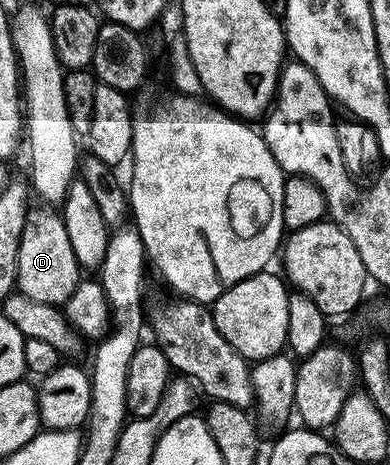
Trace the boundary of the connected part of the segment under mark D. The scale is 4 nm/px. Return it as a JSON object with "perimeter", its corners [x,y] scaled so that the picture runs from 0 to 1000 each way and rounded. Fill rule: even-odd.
{"perimeter":[[[79,447],[67,462],[62,505],[51,514],[41,622],[92,652],[159,660],[185,634],[185,626],[195,626],[205,602],[205,572],[195,540],[185,540],[185,520],[174,516],[174,497],[156,465],[136,447],[105,447]]]}

